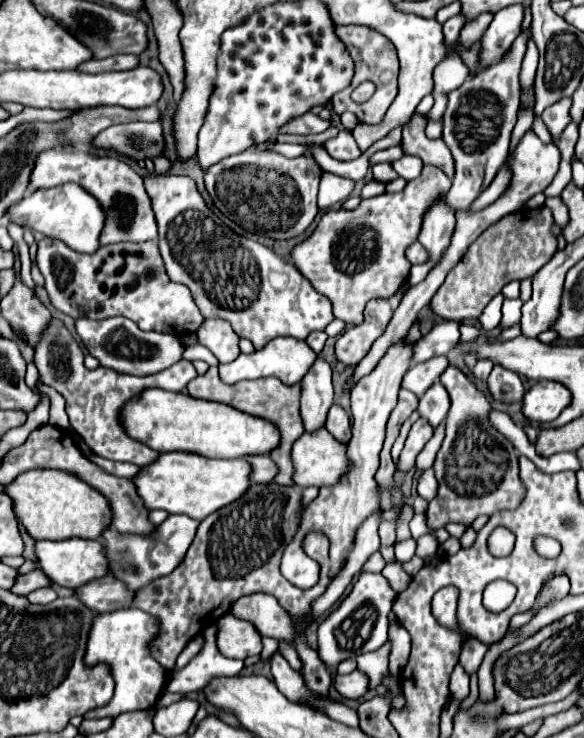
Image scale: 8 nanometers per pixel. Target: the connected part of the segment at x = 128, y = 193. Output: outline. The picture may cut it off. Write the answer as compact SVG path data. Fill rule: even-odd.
M44 151L40 153L36 167L32 171L32 181L30 189L48 189L56 187L62 183L78 183L84 187L90 195L94 195L104 213L104 233L100 233L100 243L122 243L122 241L132 241L132 243L144 243L144 241L154 241L158 237L158 227L154 221L154 213L144 189L142 177L124 161L112 159L112 157L96 157L84 151Z

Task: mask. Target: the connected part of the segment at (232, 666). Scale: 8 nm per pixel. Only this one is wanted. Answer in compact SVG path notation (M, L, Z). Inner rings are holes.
M214 625L204 629L206 643L204 643L202 651L186 667L172 671L168 675L168 685L164 691L188 695L192 691L202 689L216 675L224 675L224 677L240 675L240 671L244 669L244 661L226 659L224 655L220 655L216 651L216 637L214 635L216 635Z

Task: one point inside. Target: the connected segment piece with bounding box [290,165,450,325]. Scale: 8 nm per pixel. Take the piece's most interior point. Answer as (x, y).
(353, 256)

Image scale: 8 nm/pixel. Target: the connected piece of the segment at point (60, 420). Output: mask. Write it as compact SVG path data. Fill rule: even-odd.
M38 381L38 388L50 399L48 423L60 429L71 430L68 416L65 410L65 399L55 389Z

